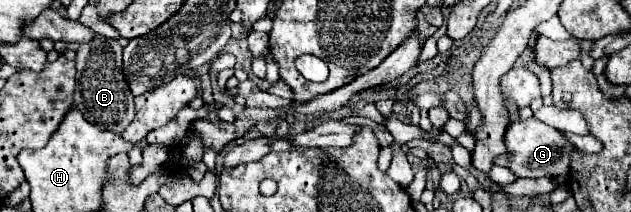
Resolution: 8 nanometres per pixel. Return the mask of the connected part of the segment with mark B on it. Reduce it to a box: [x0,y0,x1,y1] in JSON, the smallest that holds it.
[75,34,135,134]

